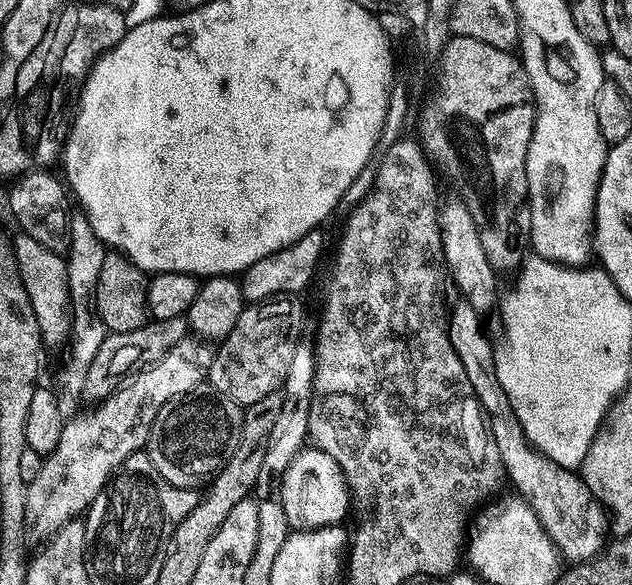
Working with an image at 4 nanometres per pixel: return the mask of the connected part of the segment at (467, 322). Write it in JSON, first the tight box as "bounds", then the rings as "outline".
{"bounds":[446,295,592,547],"outline":[[[458,295],[458,296],[455,296],[455,298],[456,299],[454,302],[452,300],[449,302],[448,312],[446,315],[446,322],[448,323],[448,339],[452,339],[452,347],[456,347],[456,355],[460,355],[460,363],[464,363],[464,371],[466,374],[468,374],[468,383],[472,383],[472,391],[474,392],[474,396],[477,397],[478,402],[482,404],[482,411],[483,411],[483,413],[486,414],[486,420],[490,427],[490,434],[492,435],[492,439],[496,443],[496,451],[500,451],[500,455],[502,456],[502,467],[503,467],[505,476],[509,479],[509,481],[511,479],[511,484],[513,485],[513,488],[515,490],[517,490],[517,492],[526,499],[530,495],[530,487],[521,487],[521,485],[558,485],[558,489],[560,489],[560,487],[562,487],[562,495],[564,495],[564,503],[566,503],[566,511],[568,511],[568,539],[570,539],[570,541],[568,541],[568,547],[570,547],[570,543],[572,543],[572,533],[570,533],[570,523],[572,523],[572,521],[574,521],[574,527],[576,527],[576,529],[580,529],[580,531],[582,531],[582,525],[584,525],[584,523],[586,523],[586,512],[588,510],[588,507],[592,503],[590,489],[587,487],[586,484],[584,484],[584,482],[582,482],[582,478],[581,478],[581,476],[579,476],[579,474],[577,472],[574,472],[571,469],[564,469],[564,468],[560,467],[559,465],[557,465],[556,463],[552,463],[552,461],[550,459],[545,457],[542,453],[539,453],[538,450],[535,449],[534,446],[531,445],[530,441],[526,438],[526,436],[524,435],[524,431],[520,427],[520,423],[516,419],[516,415],[512,411],[512,403],[508,403],[508,395],[504,395],[504,387],[500,387],[500,379],[496,379],[496,367],[494,366],[494,359],[495,359],[496,354],[494,351],[494,347],[493,347],[491,338],[489,338],[489,339],[486,338],[486,333],[484,330],[482,330],[482,321],[480,318],[478,318],[478,317],[481,317],[479,310],[474,309],[472,307],[472,303],[468,303],[466,301],[465,297]]]}

